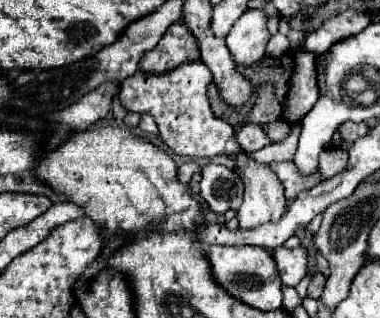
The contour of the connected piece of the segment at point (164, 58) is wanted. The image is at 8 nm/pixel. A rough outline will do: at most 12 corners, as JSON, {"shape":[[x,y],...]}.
{"shape":[[183,22],[141,58],[139,70],[165,74],[199,60]]}

